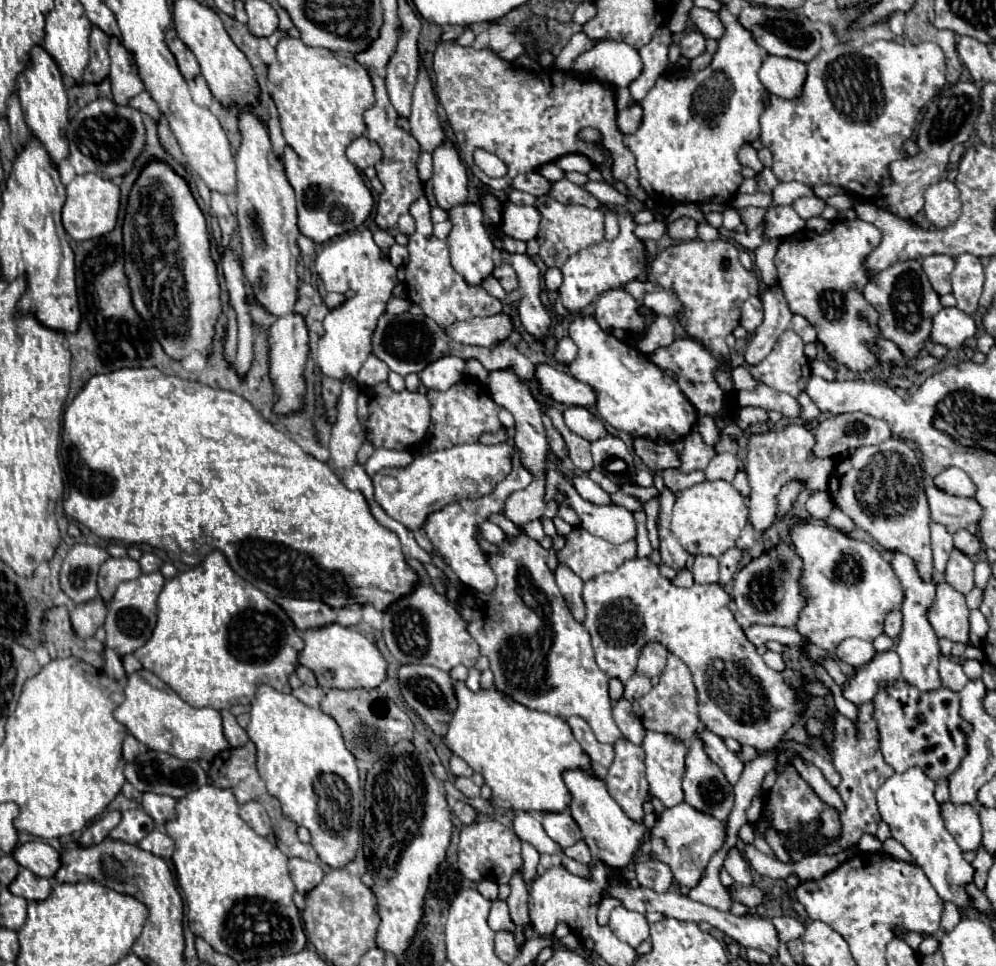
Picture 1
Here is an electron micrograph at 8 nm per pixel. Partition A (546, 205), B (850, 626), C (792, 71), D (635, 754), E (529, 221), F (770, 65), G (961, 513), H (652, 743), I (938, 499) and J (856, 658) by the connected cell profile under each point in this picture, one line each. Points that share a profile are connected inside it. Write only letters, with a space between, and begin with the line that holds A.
A
B
C F
D
E
G I
H
J

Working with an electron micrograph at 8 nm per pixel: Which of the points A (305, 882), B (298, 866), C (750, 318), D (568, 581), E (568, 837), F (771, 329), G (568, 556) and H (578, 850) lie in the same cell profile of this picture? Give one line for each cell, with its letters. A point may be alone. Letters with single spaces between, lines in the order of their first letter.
A B
C
D
E
F
G
H

